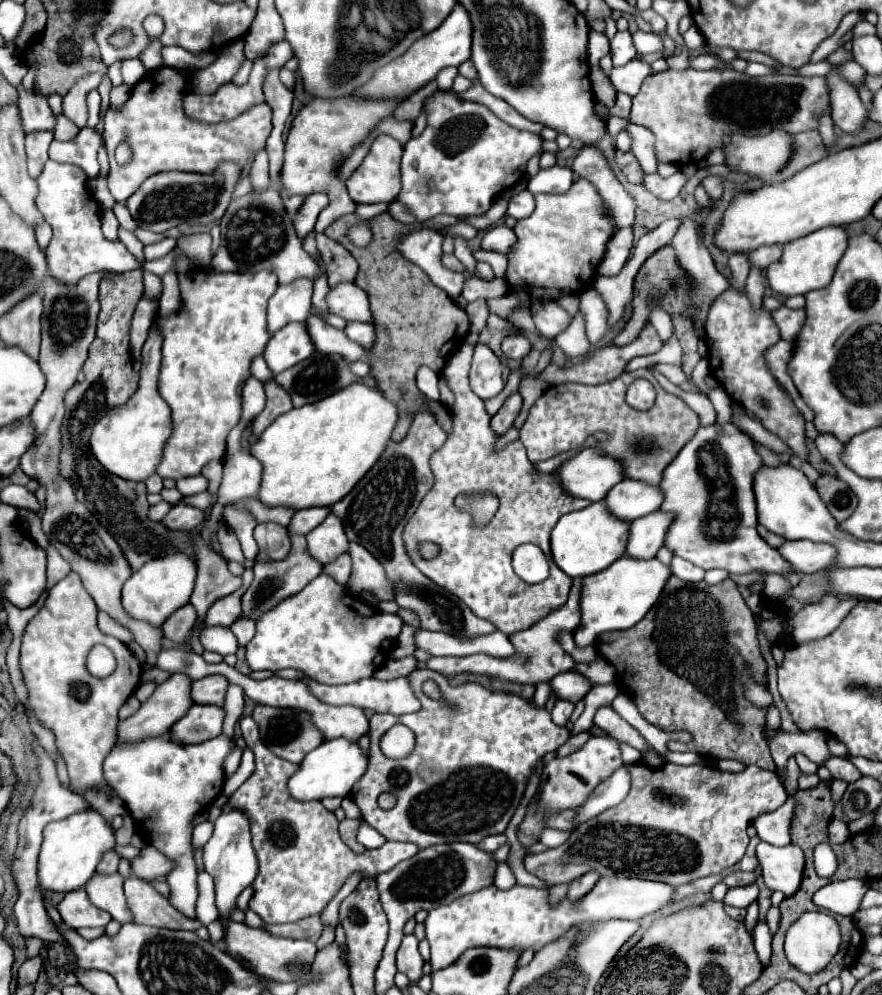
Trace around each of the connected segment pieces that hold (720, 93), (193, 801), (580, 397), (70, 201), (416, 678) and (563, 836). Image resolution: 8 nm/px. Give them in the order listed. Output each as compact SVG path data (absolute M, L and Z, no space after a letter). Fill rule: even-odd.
M733 68L727 70L665 70L645 78L641 92L633 98L633 108L629 120L641 124L655 132L655 156L661 162L673 164L691 164L705 158L707 152L723 148L725 134L745 134L745 136L763 136L771 130L785 130L789 134L799 134L805 130L817 130L821 114L829 112L829 88L821 76L779 76L767 74L753 78Z
M167 732L131 744L115 744L103 762L105 782L127 804L129 814L137 822L137 830L149 838L151 846L177 862L167 876L171 890L169 902L189 918L195 916L195 902L199 896L197 868L191 848L191 820L221 794L225 784L223 762L233 748L233 738L223 734L201 744L179 744Z
M635 370L621 374L619 378L599 386L571 382L551 386L533 404L527 422L519 432L519 440L527 448L529 460L537 464L561 452L583 446L583 442L595 432L609 432L611 438L601 444L601 450L627 464L627 478L659 484L663 470L679 454L679 450L695 436L697 428L699 416L681 398L665 392L651 374L651 370ZM637 378L647 378L657 390L655 406L649 412L635 410L625 402L625 392L629 384Z
M53 160L45 162L45 168L41 176L37 176L37 208L43 212L45 220L53 228L53 238L47 248L47 264L49 264L49 274L57 278L63 284L77 284L83 276L91 272L101 272L101 270L111 270L111 272L129 272L129 270L145 270L155 276L163 276L169 272L173 266L177 272L187 272L191 270L189 258L179 258L173 262L173 254L167 254L165 258L151 260L151 262L139 262L125 246L123 242L111 242L105 240L101 232L101 206L93 198L89 186L87 186L87 176L81 172L77 166L71 164L59 164Z
M429 668L413 670L407 680L411 682L411 688L415 696L421 702L421 710L405 716L393 716L393 714L373 714L369 724L369 768L365 776L353 786L351 800L359 806L363 818L369 826L373 826L379 834L385 836L385 840L397 840L397 842L413 842L421 850L435 846L435 844L447 844L447 842L471 842L477 844L485 836L491 834L503 834L511 816L515 814L523 794L527 780L537 764L539 758L543 758L547 752L557 750L561 744L569 740L569 730L565 726L557 726L551 722L551 712L543 706L535 706L535 702L525 700L515 694L507 692L493 692L477 682L465 682L459 686L451 686L449 680L443 674L437 674ZM431 678L437 682L441 690L441 700L431 700L423 694L421 686L423 682ZM395 724L403 724L413 730L417 736L417 746L413 752L403 760L391 760L387 758L379 742L383 734L393 728ZM381 792L391 792L397 798L397 804L391 810L381 810L377 804L377 798Z
M545 828L541 834L539 842L541 842L547 848L555 848L564 844L568 840L569 836L569 831L559 831Z

